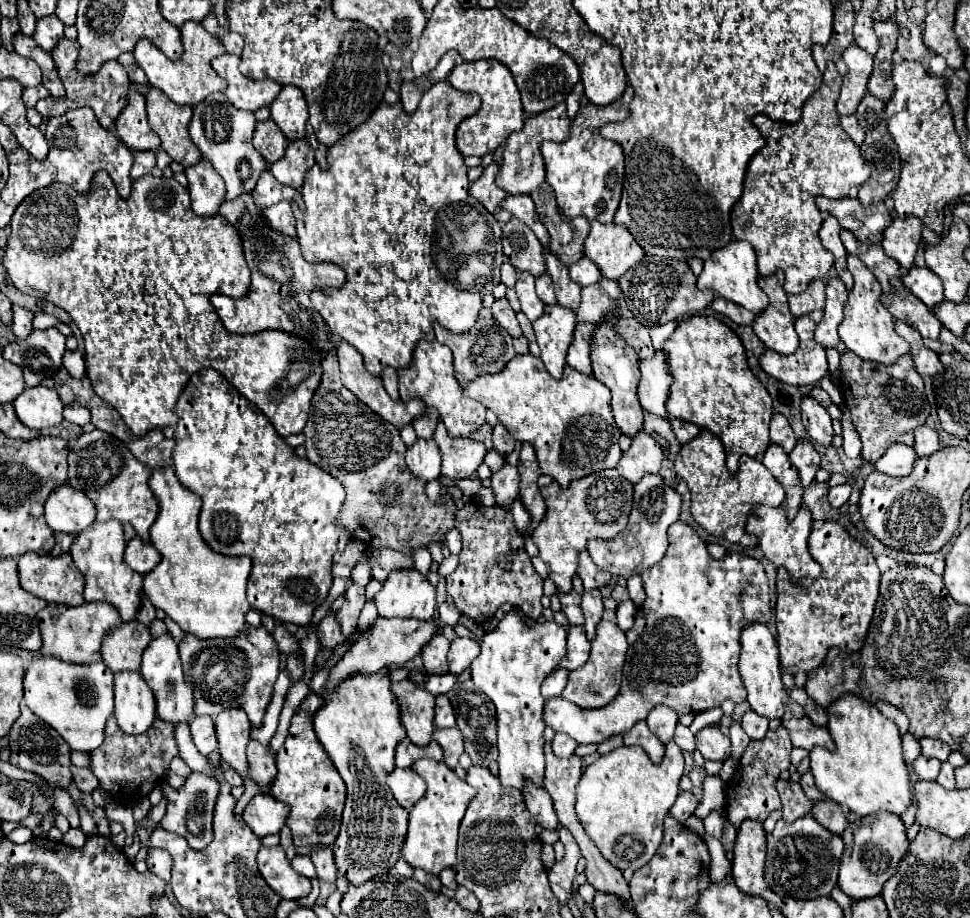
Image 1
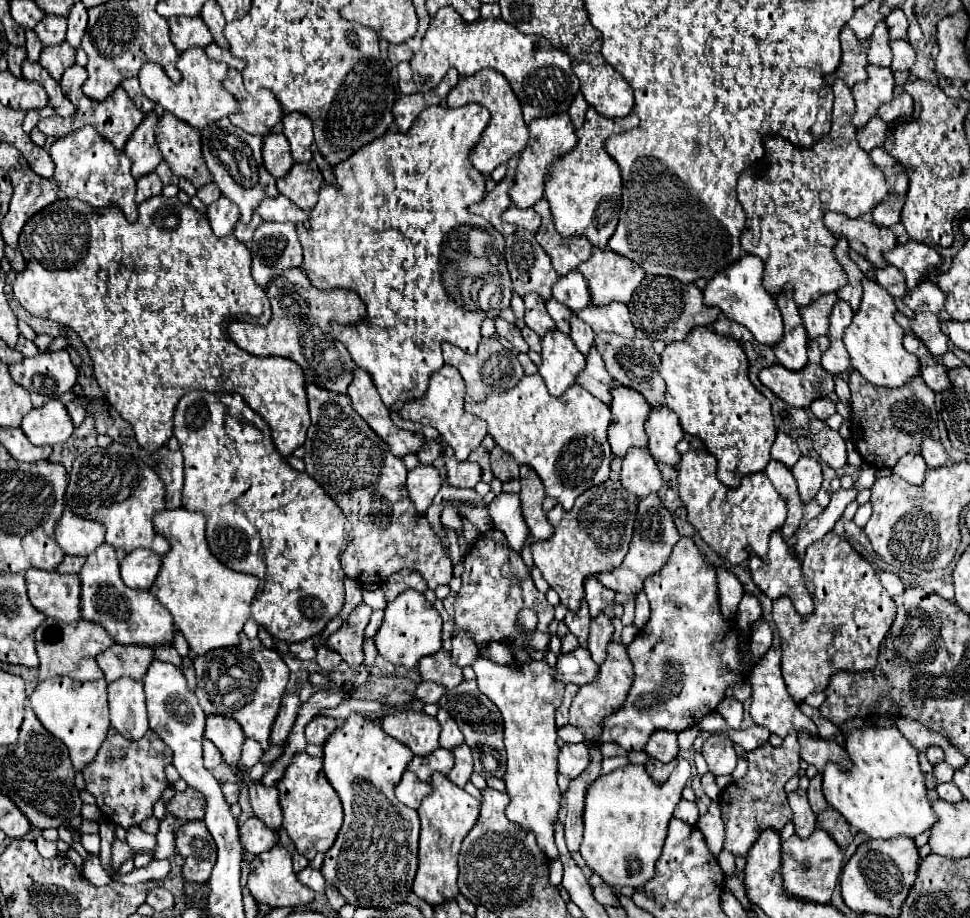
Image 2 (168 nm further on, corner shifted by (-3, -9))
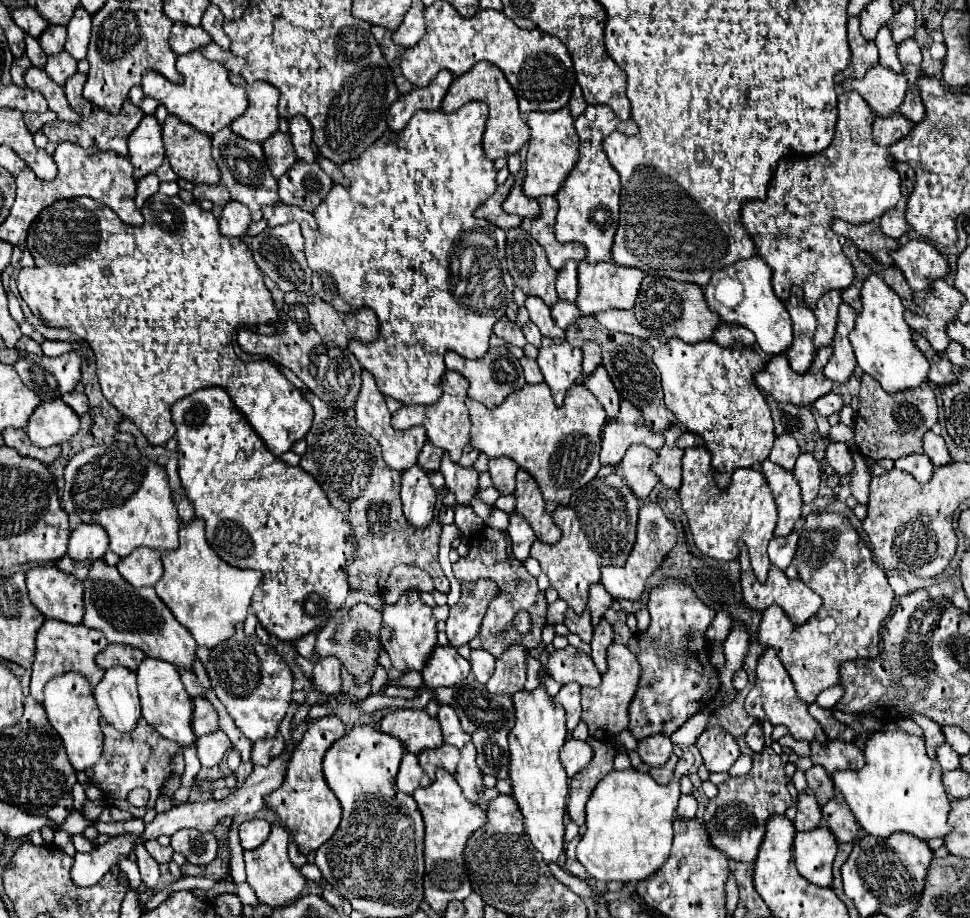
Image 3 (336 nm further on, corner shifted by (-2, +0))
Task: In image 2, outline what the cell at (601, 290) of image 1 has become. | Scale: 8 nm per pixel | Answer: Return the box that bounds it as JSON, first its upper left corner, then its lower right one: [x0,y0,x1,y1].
[575,303,635,337]

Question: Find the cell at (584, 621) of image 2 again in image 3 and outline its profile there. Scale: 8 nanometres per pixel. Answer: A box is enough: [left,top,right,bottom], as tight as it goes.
[564,608,592,642]

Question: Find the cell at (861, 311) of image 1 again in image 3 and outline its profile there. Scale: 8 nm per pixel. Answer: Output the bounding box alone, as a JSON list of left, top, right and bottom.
[850,274,930,392]

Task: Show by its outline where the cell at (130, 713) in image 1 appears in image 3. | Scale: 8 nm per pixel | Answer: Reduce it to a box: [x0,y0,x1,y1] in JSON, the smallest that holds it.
[94,668,140,732]

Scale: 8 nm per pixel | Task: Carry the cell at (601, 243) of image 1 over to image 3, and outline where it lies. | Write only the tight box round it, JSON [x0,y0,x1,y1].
[576,260,644,314]

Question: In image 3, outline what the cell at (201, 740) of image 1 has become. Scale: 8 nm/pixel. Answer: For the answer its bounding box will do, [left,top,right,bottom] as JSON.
[196,732,232,768]

